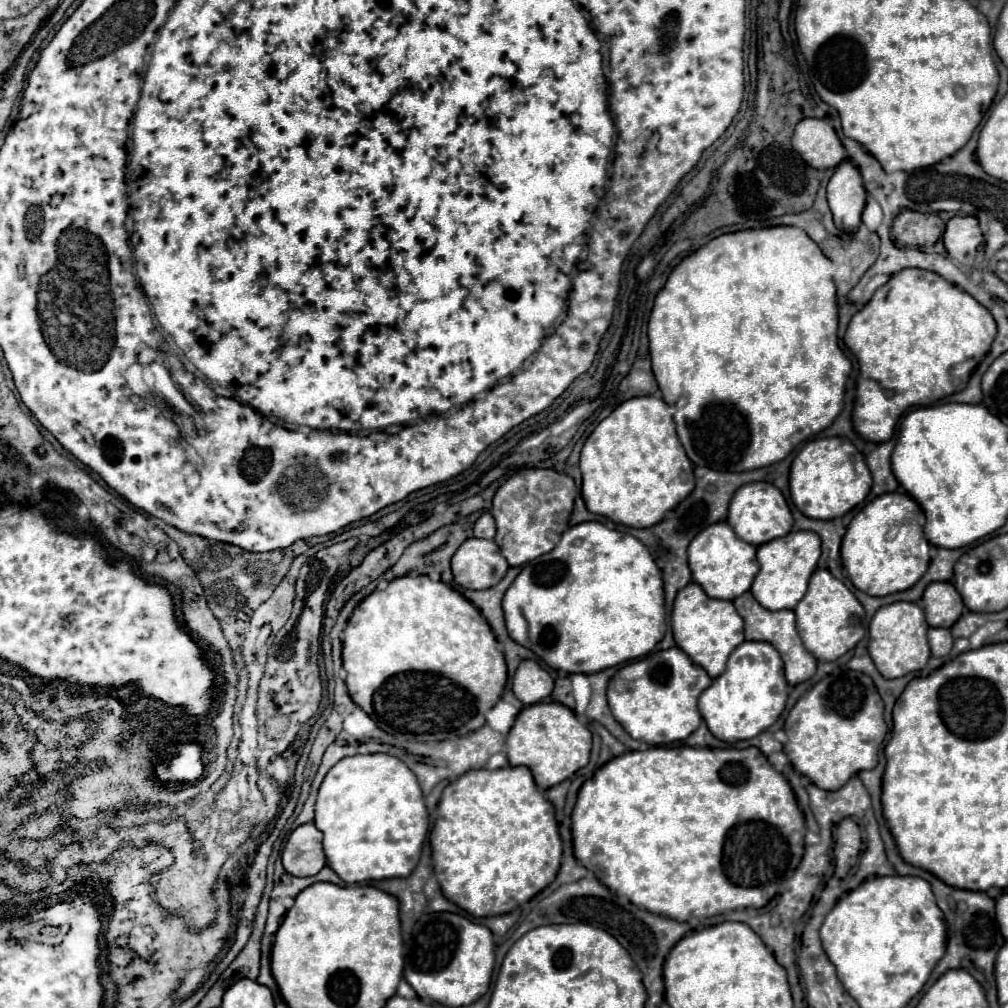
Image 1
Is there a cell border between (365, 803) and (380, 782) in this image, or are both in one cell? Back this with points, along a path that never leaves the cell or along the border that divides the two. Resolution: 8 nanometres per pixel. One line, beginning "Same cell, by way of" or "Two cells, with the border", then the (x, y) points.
Same cell, by way of (369, 791)

